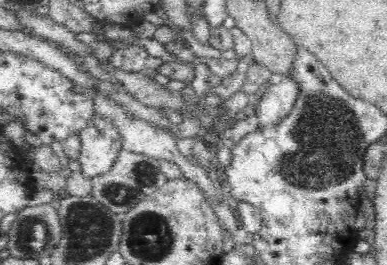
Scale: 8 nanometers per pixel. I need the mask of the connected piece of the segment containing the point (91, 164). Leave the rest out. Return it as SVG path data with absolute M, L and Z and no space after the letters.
M95 115L79 136L81 150L78 162L83 174L94 179L106 173L122 150L121 137L115 126Z

